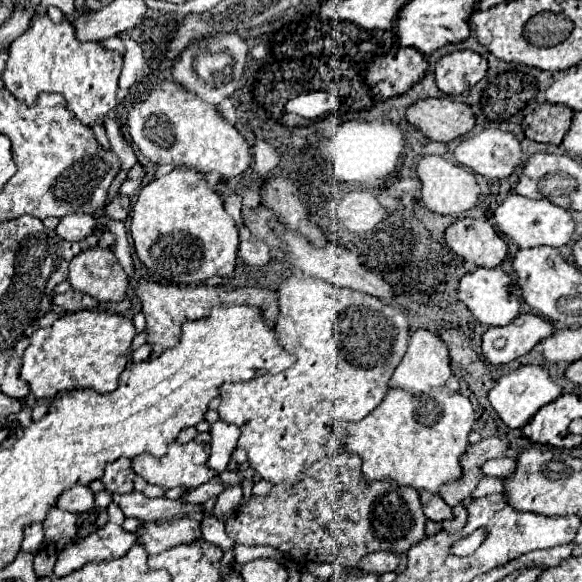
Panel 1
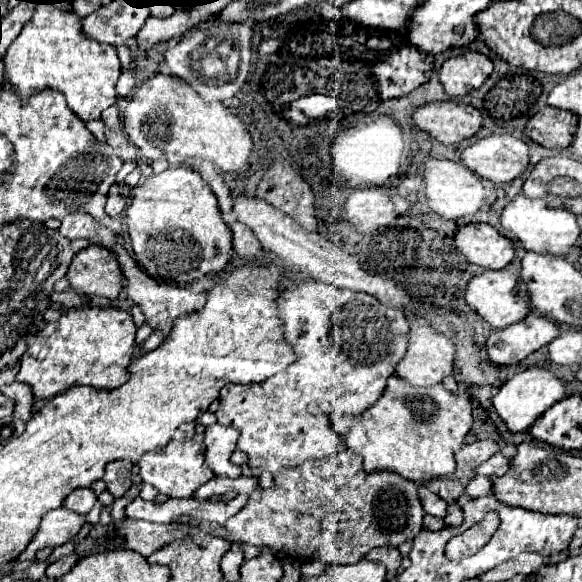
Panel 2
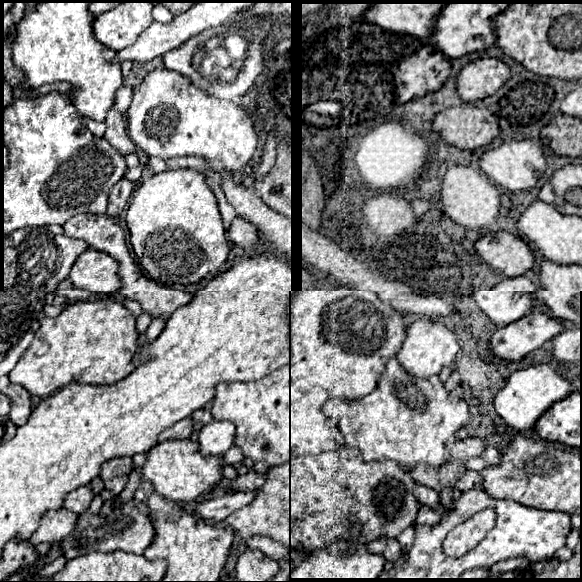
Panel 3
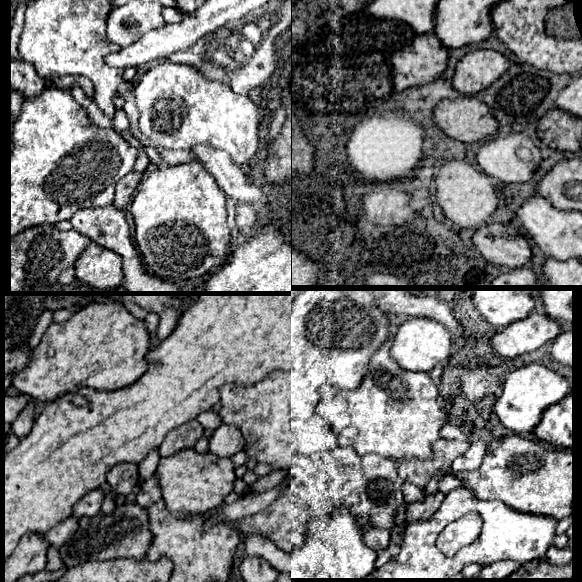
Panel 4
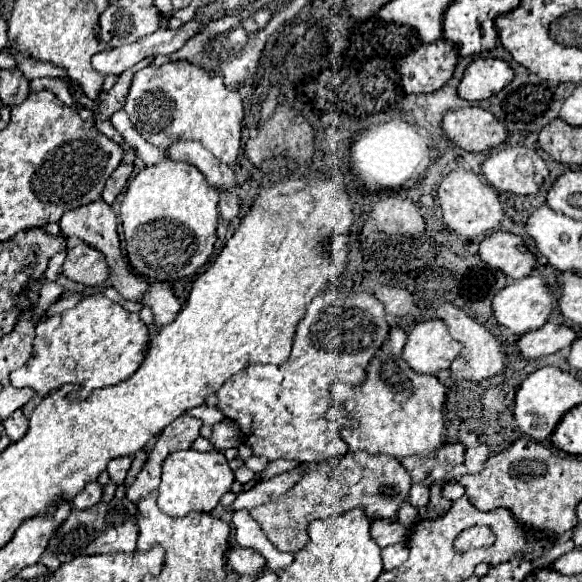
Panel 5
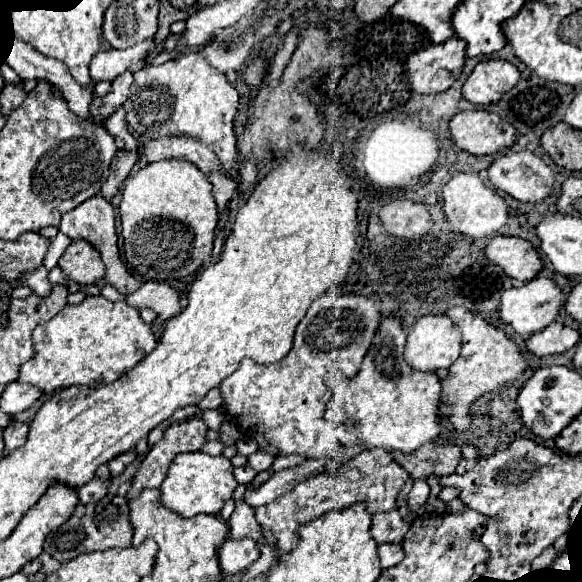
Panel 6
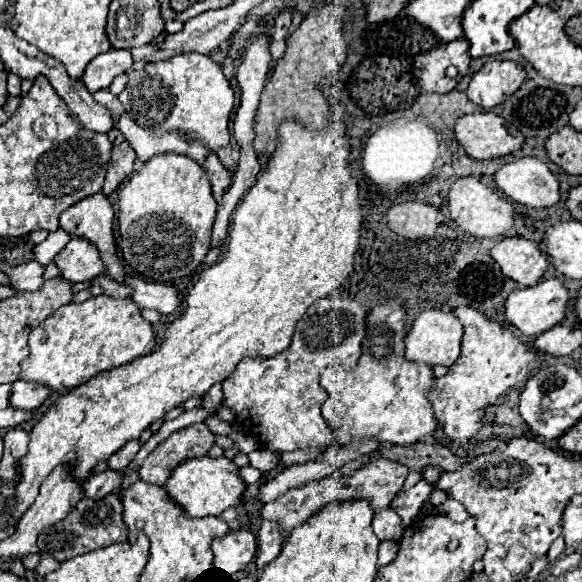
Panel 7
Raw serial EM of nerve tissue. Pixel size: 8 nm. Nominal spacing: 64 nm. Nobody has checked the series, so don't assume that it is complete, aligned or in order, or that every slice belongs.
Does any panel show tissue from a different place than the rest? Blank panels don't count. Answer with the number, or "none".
none

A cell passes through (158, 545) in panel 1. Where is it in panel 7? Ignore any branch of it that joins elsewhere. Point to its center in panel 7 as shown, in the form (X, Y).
(94, 524)

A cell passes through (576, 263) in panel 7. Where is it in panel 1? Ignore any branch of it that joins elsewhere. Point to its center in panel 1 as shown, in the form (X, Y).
(533, 223)

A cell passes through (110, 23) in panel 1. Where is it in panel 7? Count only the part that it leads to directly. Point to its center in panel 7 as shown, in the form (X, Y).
(134, 21)

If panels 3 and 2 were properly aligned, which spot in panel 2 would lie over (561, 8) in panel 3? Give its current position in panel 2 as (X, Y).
(551, 4)

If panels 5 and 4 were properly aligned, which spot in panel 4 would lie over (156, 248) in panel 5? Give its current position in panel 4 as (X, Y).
(167, 247)

